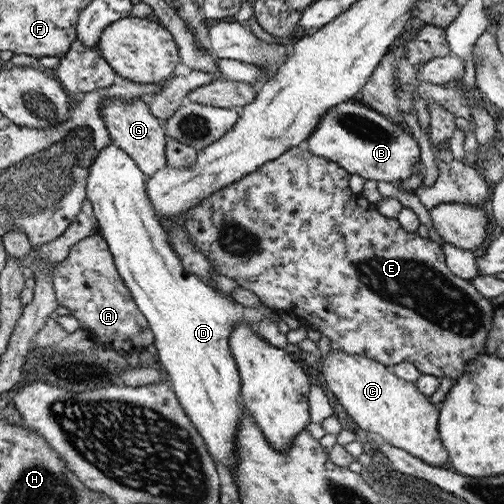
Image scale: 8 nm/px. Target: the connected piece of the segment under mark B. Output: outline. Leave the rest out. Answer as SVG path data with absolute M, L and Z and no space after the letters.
M358 99L330 108L304 147L316 156L336 161L350 175L366 180L394 183L424 174L420 146L412 132Z

